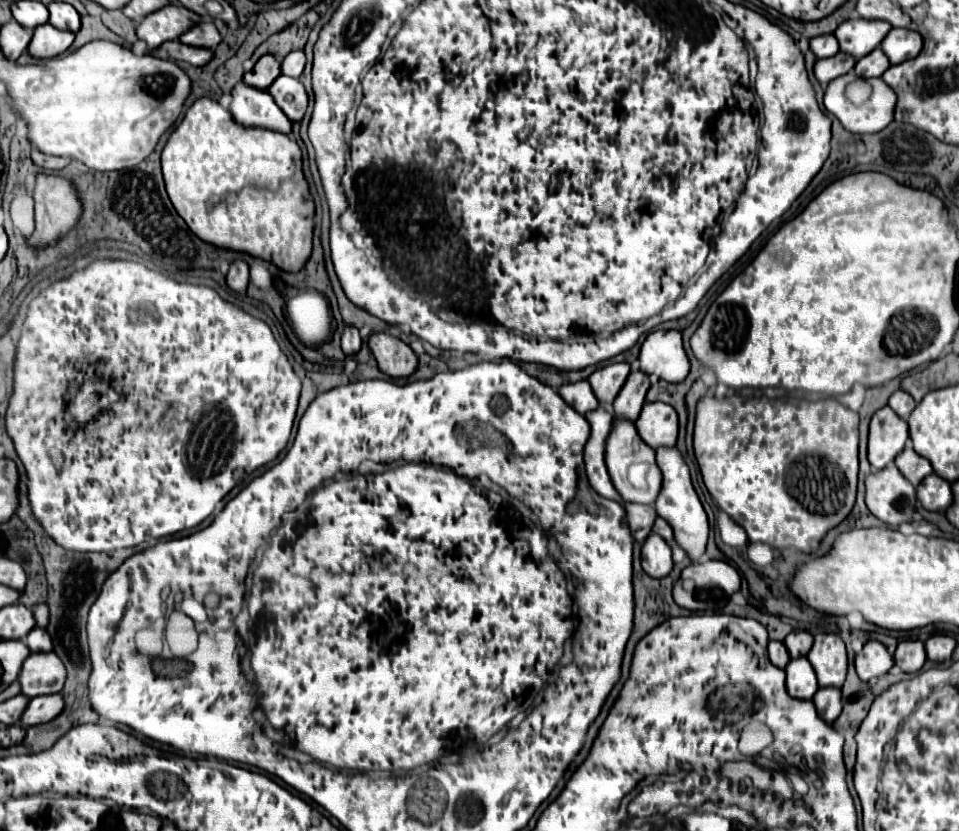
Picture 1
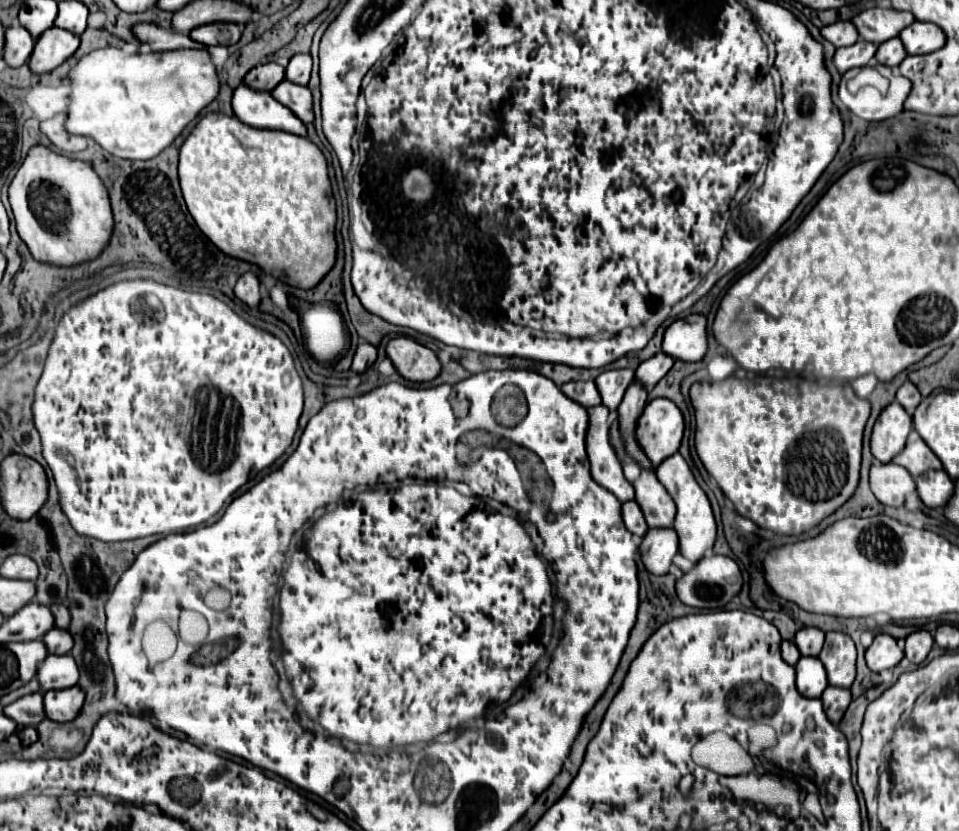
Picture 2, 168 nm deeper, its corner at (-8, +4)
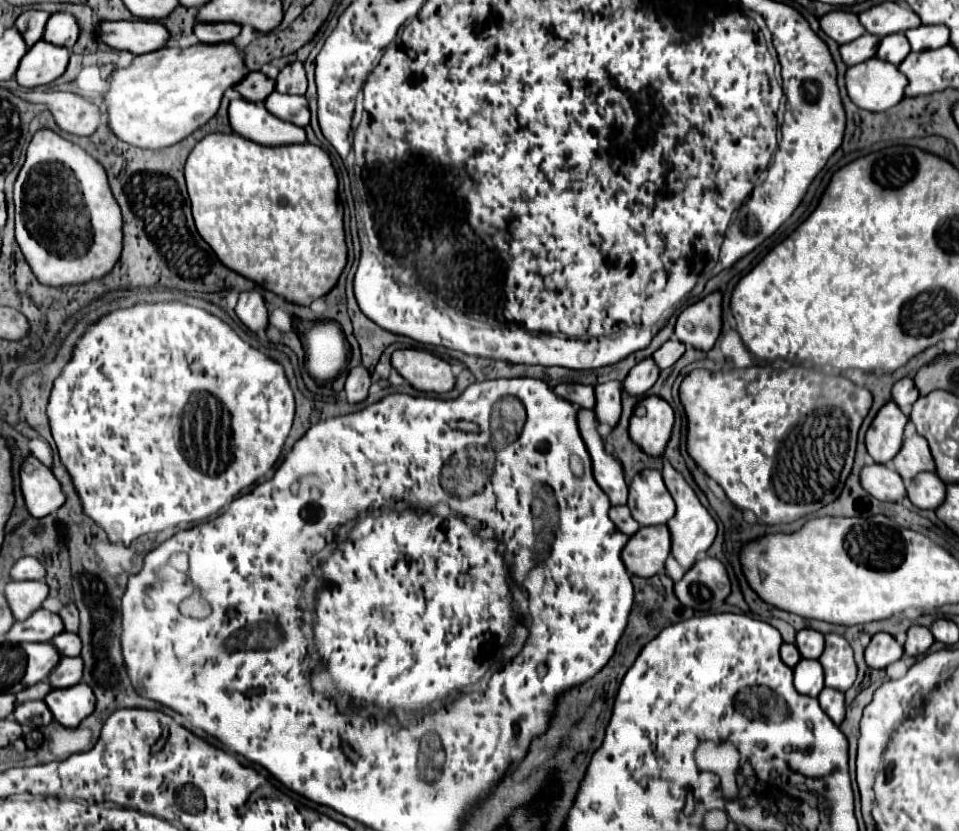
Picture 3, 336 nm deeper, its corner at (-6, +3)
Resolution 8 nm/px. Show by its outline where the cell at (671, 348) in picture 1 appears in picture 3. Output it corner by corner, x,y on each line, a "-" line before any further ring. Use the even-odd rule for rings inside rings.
714,291
684,309
676,321
676,339
710,351
722,331
722,293

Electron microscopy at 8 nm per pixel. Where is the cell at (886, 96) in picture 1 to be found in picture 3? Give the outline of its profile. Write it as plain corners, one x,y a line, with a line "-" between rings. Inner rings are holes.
868,59
846,71
850,99
866,111
886,111
904,97
906,77
896,65
882,59

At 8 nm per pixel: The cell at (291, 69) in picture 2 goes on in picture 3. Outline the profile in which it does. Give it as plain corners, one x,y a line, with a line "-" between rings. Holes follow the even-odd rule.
290,63
286,65
278,79
276,79
276,91
280,93
292,93
292,95
304,95
306,93
306,73
302,63

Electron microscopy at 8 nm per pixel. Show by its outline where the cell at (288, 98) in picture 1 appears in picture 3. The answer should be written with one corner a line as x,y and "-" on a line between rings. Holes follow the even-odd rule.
274,91
264,101
264,105
278,119
288,119
288,123
296,123
298,127
306,127
310,123
308,101
302,95
282,95
282,93

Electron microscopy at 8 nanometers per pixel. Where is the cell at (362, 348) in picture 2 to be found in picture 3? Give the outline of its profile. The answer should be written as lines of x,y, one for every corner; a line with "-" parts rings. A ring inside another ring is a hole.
360,365
360,367
354,367
346,379
346,385
344,385
344,391
346,391
346,397
348,397
348,403
360,403
368,397
368,389
370,389
370,383
372,383
372,377
370,373

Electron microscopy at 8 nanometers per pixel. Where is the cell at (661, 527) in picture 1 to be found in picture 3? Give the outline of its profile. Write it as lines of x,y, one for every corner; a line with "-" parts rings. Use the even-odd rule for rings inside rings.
644,469
632,479
628,509
640,525
660,525
674,515
674,499
666,489
660,471

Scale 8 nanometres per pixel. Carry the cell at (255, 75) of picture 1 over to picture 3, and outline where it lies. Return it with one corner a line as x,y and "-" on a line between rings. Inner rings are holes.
252,71
234,89
240,93
242,99
248,99
252,103
260,103
274,91
274,81
266,79
266,75
260,71

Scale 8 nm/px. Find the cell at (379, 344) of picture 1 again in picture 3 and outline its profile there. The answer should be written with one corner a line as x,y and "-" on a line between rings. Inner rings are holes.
420,349
394,351
392,365
418,391
448,393
454,389
456,377
452,373
450,363
428,351

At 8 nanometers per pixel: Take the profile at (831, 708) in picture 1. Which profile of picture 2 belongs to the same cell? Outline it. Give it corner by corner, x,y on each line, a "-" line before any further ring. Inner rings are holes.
828,686
822,694
822,702
824,702
824,710
826,716
830,718
830,722
838,724
850,704
850,690
848,688
836,688
836,686

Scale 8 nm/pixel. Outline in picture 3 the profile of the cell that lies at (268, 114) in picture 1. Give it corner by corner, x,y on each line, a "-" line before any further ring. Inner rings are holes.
234,99
230,103
230,125
236,135
266,147
306,143
306,133
302,127
274,117
266,111
264,103

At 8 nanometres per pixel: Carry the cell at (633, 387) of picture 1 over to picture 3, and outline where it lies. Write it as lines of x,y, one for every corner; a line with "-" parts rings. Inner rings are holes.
668,339
652,357
660,369
666,369
666,367
672,367
682,357
684,349
686,349
684,343
680,343
678,339

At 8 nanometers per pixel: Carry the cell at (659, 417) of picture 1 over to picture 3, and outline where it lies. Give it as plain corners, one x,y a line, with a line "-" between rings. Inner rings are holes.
656,395
644,397
630,417
630,437
650,455
662,455
674,425
672,407

